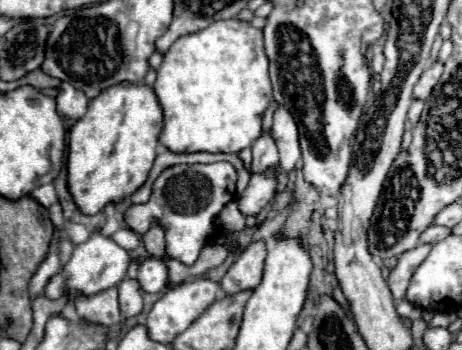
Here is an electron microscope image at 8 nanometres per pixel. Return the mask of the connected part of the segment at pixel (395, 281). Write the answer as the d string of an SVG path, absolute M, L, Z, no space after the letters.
M420 244L416 248L404 252L398 258L398 264L392 268L392 272L388 276L388 284L390 284L390 290L392 290L394 300L402 300L404 298L406 288L408 288L408 282L410 282L414 270L422 264L422 260L428 256L430 250L432 250L430 244Z

